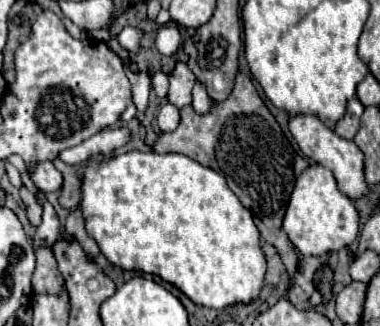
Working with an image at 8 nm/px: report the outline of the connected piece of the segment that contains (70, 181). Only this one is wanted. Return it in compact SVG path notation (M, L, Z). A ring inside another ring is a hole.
M55 159L53 165L63 173L63 187L59 191L59 203L63 207L75 207L79 205L79 173L73 165L63 163L61 159Z

